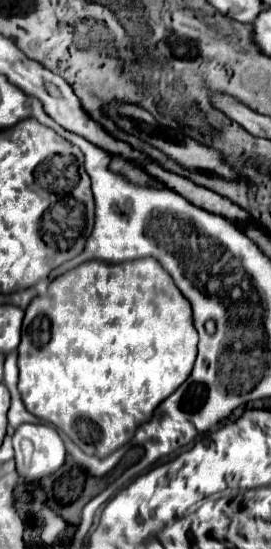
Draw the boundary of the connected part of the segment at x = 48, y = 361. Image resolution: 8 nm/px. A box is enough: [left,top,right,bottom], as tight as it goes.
[19,257,198,459]

